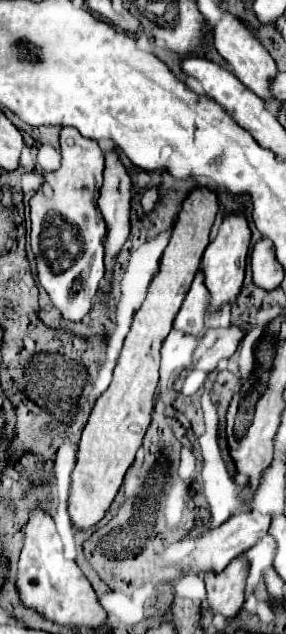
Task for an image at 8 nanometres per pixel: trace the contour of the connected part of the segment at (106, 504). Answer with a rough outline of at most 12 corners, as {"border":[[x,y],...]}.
{"border":[[218,194],[178,212],[82,430],[68,514],[104,518],[154,408],[162,342],[210,242]]}

